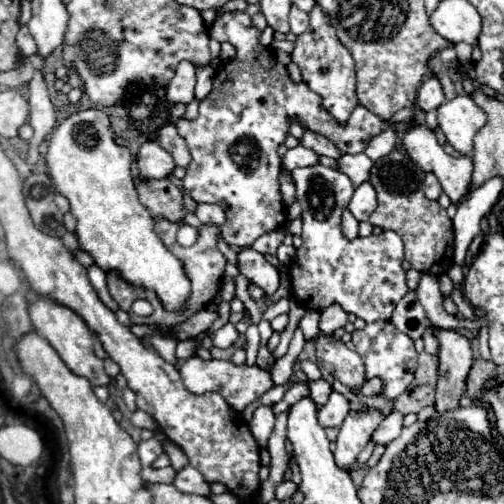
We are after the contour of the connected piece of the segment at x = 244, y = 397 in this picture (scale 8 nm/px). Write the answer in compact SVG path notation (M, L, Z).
M199 356L185 360L179 368L179 374L189 392L193 392L197 396L207 394L207 392L219 392L223 396L223 400L235 412L241 412L245 406L259 400L265 392L269 392L275 386L271 380L271 372L265 368L259 368L257 364L249 366L249 364L233 364L233 362L225 360L203 360Z

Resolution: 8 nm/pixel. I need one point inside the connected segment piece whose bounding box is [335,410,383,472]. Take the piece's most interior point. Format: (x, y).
(355, 433)

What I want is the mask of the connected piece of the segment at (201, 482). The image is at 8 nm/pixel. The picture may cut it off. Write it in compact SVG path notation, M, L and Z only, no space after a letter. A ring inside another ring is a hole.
M185 466L183 470L179 470L173 484L177 490L181 490L185 494L197 494L197 496L205 496L205 498L211 494L209 482L201 476L201 472L197 472L191 466Z

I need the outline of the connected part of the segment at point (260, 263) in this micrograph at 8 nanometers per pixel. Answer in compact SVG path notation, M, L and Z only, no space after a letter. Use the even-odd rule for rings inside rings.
M251 246L239 248L237 266L239 266L239 272L245 274L259 288L263 288L267 296L271 296L279 288L279 282L281 282L279 270L271 262L267 262L263 254L255 252Z

